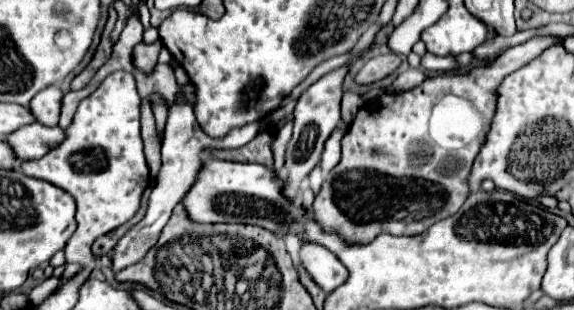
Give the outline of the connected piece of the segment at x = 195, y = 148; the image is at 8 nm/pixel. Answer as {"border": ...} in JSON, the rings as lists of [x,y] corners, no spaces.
{"border":[[[185,103],[173,105],[169,109],[169,117],[167,117],[167,125],[165,125],[165,139],[163,139],[163,147],[161,147],[161,171],[159,171],[159,175],[155,179],[155,187],[153,187],[153,191],[149,195],[145,217],[139,223],[135,223],[117,241],[117,245],[111,249],[111,269],[121,271],[121,269],[141,261],[147,255],[147,251],[153,247],[153,243],[157,243],[159,233],[165,227],[165,223],[169,221],[173,207],[183,199],[185,191],[189,191],[189,187],[193,185],[193,179],[195,179],[197,171],[201,169],[203,157],[207,157],[205,149],[209,149],[209,147],[233,149],[233,147],[241,147],[241,145],[249,143],[259,133],[259,127],[261,127],[263,119],[265,117],[261,117],[261,119],[257,119],[253,123],[247,123],[245,127],[235,127],[235,129],[231,129],[229,135],[213,139],[211,135],[207,135],[201,129],[201,125],[197,123],[197,119],[193,115],[193,109],[189,105],[185,105]]]}

